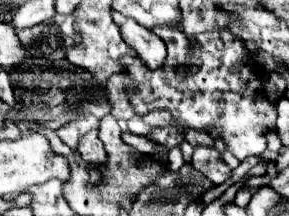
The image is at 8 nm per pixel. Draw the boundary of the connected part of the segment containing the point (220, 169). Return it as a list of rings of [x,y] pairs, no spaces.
[[[194,148],[192,168],[204,174],[212,184],[222,184],[230,178],[230,168],[224,164],[220,154],[214,148]]]

